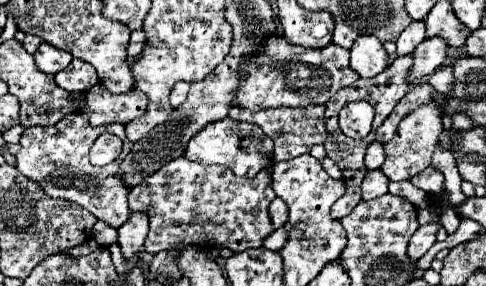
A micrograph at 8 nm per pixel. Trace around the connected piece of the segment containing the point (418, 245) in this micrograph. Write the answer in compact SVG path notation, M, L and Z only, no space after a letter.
M429 222L425 226L419 226L419 230L411 236L409 246L407 246L407 256L411 262L417 262L433 246L437 228L439 228L437 222Z

